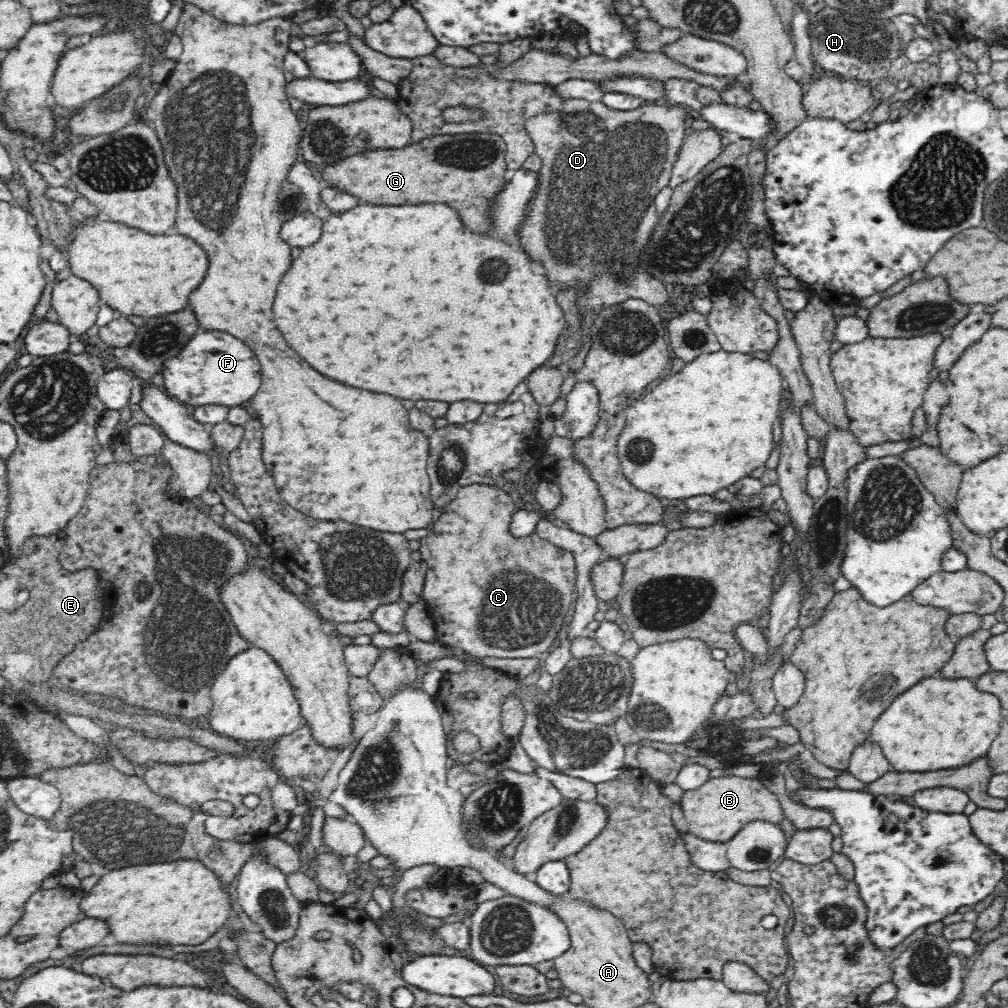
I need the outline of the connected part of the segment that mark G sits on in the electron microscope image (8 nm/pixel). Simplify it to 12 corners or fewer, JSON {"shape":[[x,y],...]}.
{"shape":[[490,133],[430,136],[324,168],[370,204],[444,202],[474,232],[507,182]]}

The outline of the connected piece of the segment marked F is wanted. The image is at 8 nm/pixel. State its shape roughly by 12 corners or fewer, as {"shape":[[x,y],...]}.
{"shape":[[194,334],[164,362],[164,391],[190,408],[247,406],[260,364],[238,338]]}

